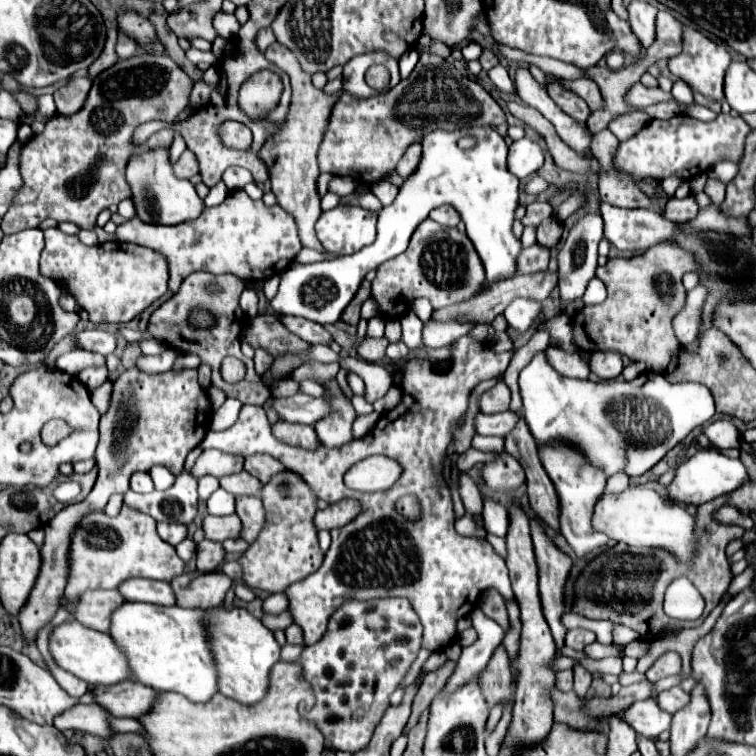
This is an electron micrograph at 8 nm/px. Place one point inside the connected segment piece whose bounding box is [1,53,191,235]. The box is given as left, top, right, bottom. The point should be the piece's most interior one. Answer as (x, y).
(76, 168)

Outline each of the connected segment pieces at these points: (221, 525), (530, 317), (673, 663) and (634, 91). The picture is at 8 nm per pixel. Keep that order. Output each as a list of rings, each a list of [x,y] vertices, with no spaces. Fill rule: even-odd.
[[[207,515],[203,519],[203,533],[209,541],[225,541],[225,539],[237,539],[241,533],[241,521],[237,515],[227,517],[215,517]]]
[[[513,299],[503,311],[509,327],[517,335],[525,335],[537,323],[539,313],[541,313],[541,303],[533,299]]]
[[[667,651],[663,653],[651,667],[649,671],[645,673],[647,679],[651,683],[663,679],[663,677],[673,677],[673,675],[681,675],[681,655],[679,653],[673,653],[673,651]]]
[[[641,83],[633,85],[629,91],[629,103],[635,107],[647,107],[661,101],[675,101],[675,99],[669,93],[661,91],[659,87],[645,87]]]

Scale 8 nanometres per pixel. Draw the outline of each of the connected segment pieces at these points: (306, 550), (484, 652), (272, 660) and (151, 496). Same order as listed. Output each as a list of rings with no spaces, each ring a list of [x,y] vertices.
[[[285,469],[261,487],[259,497],[265,509],[265,525],[255,543],[239,557],[239,565],[243,567],[245,585],[267,593],[279,593],[321,567],[323,553],[313,523],[317,513],[317,493],[301,473]]]
[[[479,607],[472,610],[470,618],[479,637],[473,645],[463,647],[463,653],[457,661],[457,669],[443,687],[443,693],[451,693],[453,689],[457,689],[457,685],[463,685],[465,681],[469,681],[469,677],[479,673],[489,663],[495,649],[503,643],[505,629],[497,621],[487,617]]]
[[[241,607],[231,611],[209,609],[209,637],[213,641],[213,653],[221,673],[221,693],[243,705],[259,703],[269,689],[271,667],[279,661],[279,643],[273,631],[267,629],[259,619]]]
[[[183,469],[177,473],[173,487],[167,491],[153,491],[147,495],[129,491],[123,503],[151,515],[155,521],[165,519],[187,525],[197,515],[197,477],[189,469]]]

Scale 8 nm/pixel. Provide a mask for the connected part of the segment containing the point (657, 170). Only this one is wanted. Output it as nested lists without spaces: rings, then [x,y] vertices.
[[[675,115],[669,121],[653,119],[639,133],[635,133],[629,141],[623,141],[617,149],[615,165],[623,171],[629,171],[633,177],[653,177],[665,179],[669,175],[677,175],[679,179],[693,179],[699,173],[705,173],[715,167],[719,161],[739,163],[743,157],[745,137],[751,127],[741,117],[717,115],[717,119],[703,123],[687,115]]]

